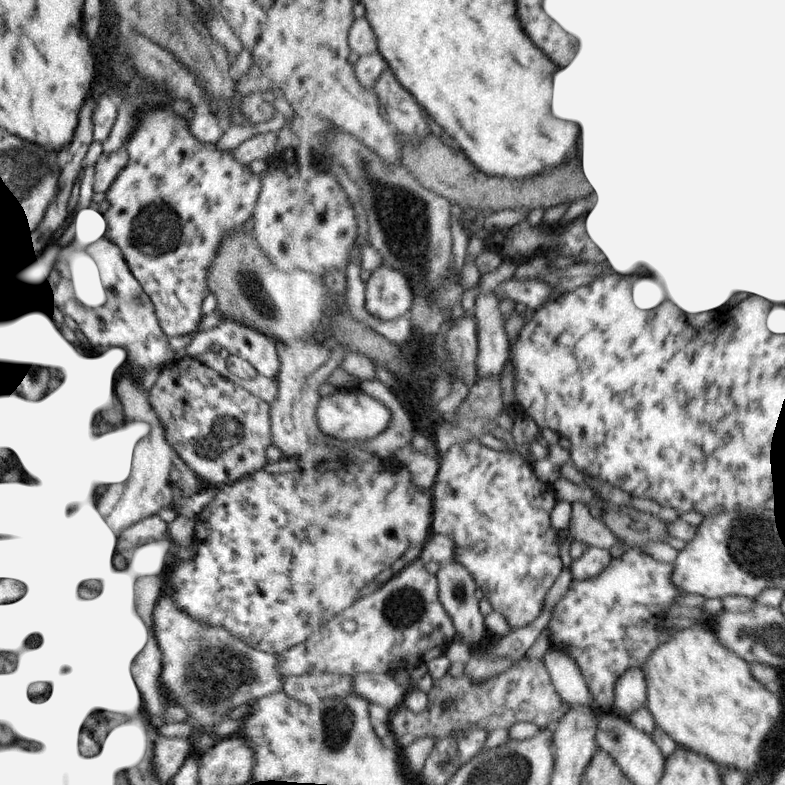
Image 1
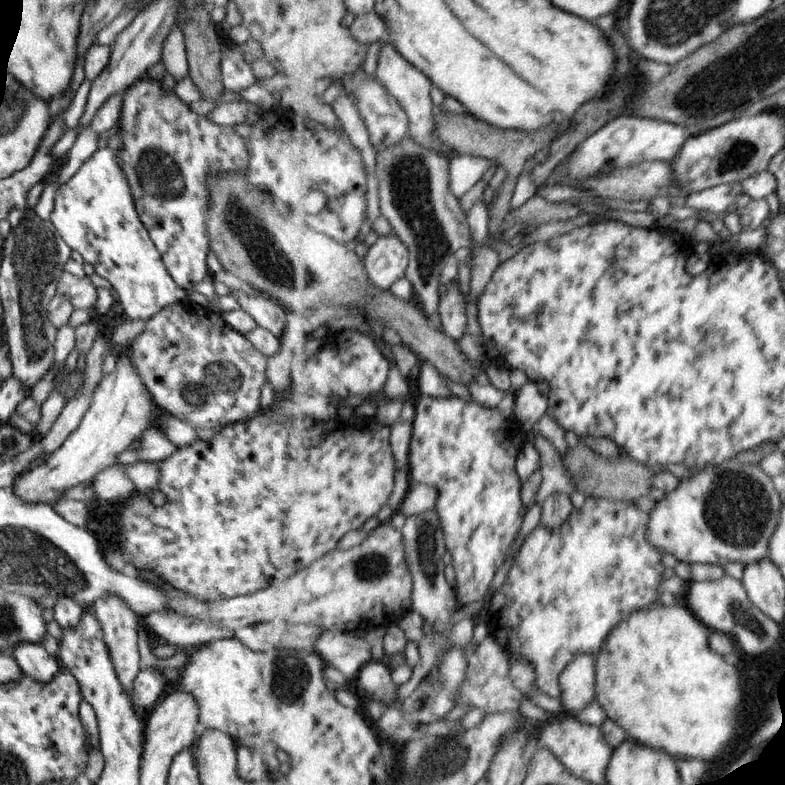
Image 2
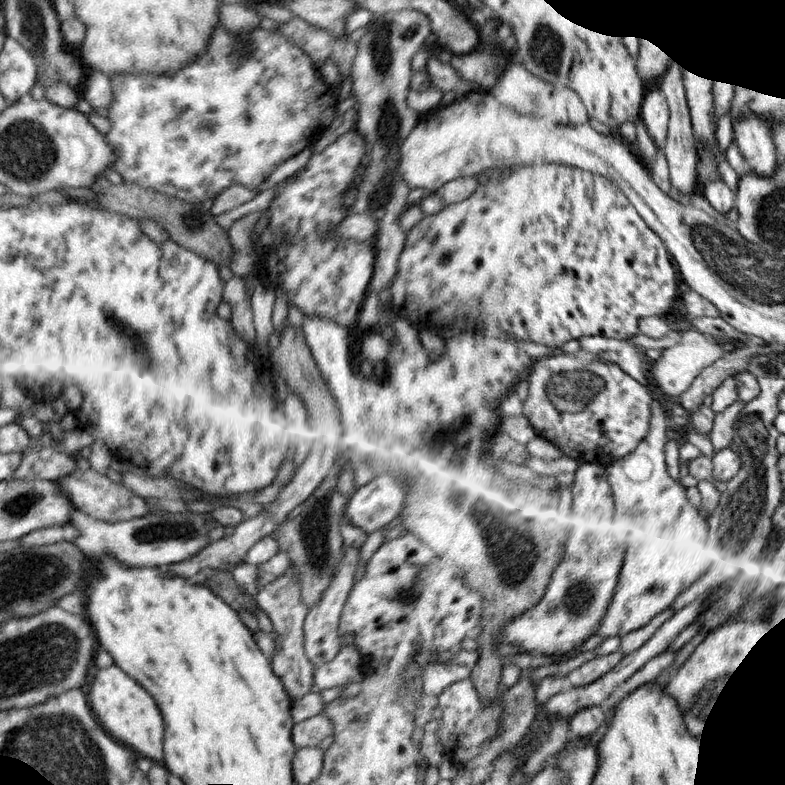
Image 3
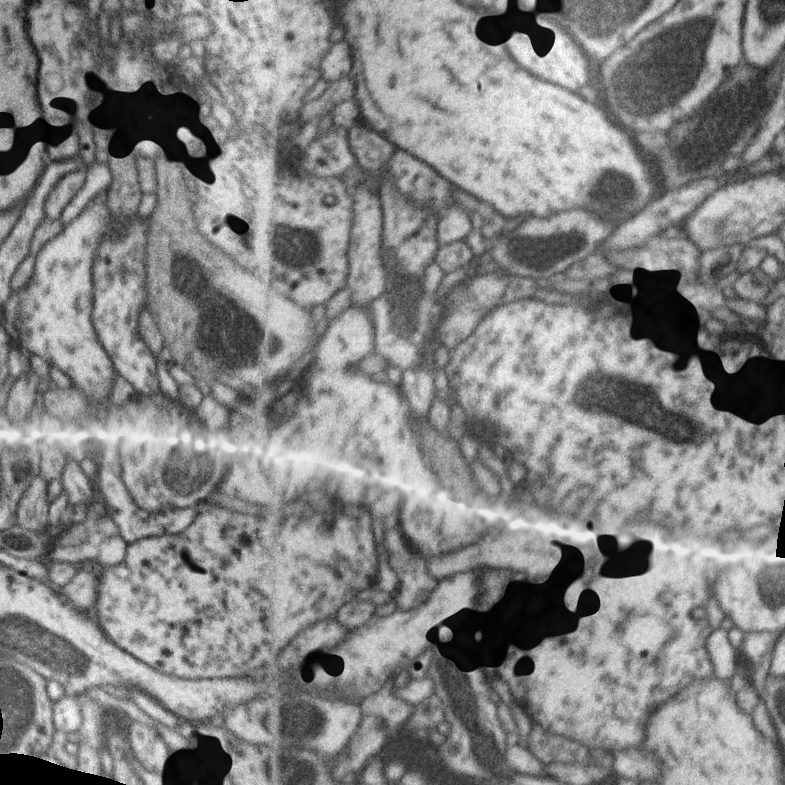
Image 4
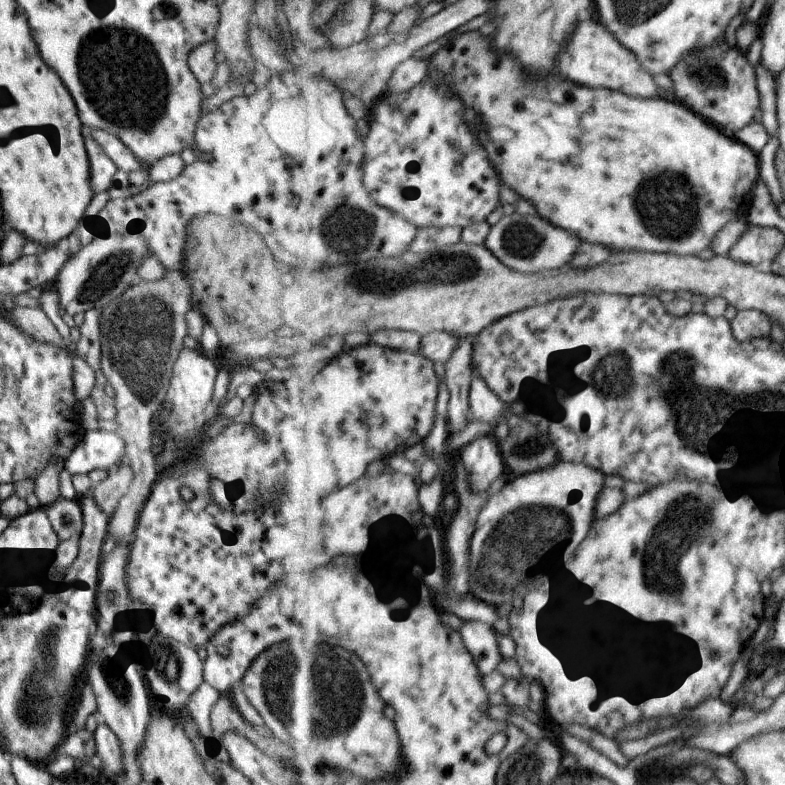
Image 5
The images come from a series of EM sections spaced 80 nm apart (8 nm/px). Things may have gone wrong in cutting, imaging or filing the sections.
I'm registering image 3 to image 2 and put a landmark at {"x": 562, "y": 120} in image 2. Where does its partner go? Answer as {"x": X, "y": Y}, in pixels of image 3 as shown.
{"x": 173, "y": 592}

